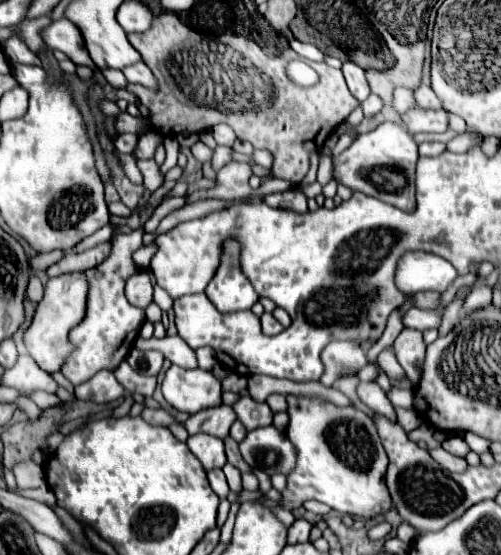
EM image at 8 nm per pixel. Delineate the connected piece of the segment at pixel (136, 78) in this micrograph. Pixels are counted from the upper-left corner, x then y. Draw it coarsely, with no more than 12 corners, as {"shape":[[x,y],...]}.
{"shape":[[134,64],[124,76],[130,84],[142,84],[148,90],[158,88],[150,68]]}

